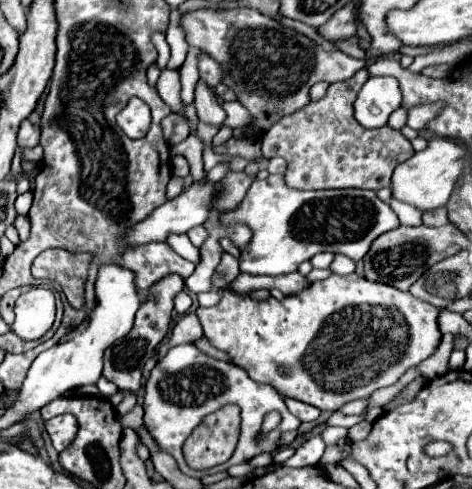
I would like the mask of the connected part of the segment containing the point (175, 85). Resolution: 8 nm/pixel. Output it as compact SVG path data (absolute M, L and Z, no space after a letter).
M163 70L159 80L157 80L157 92L163 98L163 102L167 102L167 106L171 110L179 110L181 108L181 98L179 98L179 70Z

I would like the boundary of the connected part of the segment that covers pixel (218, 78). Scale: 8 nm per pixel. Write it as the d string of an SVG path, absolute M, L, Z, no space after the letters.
M201 54L201 56L199 56L197 68L199 68L199 78L201 78L201 80L205 80L211 88L215 88L217 84L223 82L221 66L219 66L215 60L211 60L207 54Z

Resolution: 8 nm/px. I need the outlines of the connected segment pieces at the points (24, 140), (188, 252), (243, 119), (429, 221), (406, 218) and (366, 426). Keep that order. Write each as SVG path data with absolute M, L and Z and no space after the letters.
M23 120L21 128L19 128L19 134L17 134L19 146L21 148L25 148L25 146L33 148L33 146L39 144L39 138L41 138L41 130L35 124L31 124L29 120Z
M181 234L181 236L171 236L171 238L167 240L167 244L169 244L179 256L183 256L185 260L189 260L189 262L193 262L193 264L199 262L199 248L193 246L191 240L189 240L185 234Z
M223 102L223 110L227 112L225 126L231 128L243 128L249 122L249 112L241 102Z
M439 208L437 212L425 212L423 214L423 224L425 226L445 226L447 222L449 222L447 208Z
M391 200L389 204L403 226L419 226L421 224L421 212L417 212L417 208L413 208L405 202L399 202L399 200Z
M365 420L365 422L361 422L361 424L353 426L353 428L349 428L349 436L347 436L347 440L349 440L349 442L357 442L357 440L365 440L369 432L371 432L371 424L369 424L369 422Z

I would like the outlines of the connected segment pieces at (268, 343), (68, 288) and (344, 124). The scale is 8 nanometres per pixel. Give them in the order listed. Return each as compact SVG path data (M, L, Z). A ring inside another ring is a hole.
M355 272L353 274L347 274L347 276L335 276L331 274L327 280L321 280L321 282L313 282L309 284L307 288L303 288L301 292L297 294L291 294L291 296L285 296L283 300L275 300L275 298L267 298L267 300L255 300L251 298L249 294L237 294L233 290L223 290L221 292L221 302L213 308L197 308L197 316L201 320L201 326L203 326L203 332L205 332L205 338L209 338L209 342L217 348L217 350L223 350L231 356L233 364L241 366L249 376L257 376L257 382L261 384L271 384L273 388L277 388L277 392L285 398L293 398L293 400L299 400L299 402L307 402L311 406L317 406L319 410L329 410L329 412L335 412L339 410L343 404L351 402L351 400L357 400L357 398L367 398L371 396L375 390L379 388L385 388L385 386L391 386L395 384L409 368L417 366L419 362L423 362L425 358L429 358L437 346L441 344L441 330L439 330L439 318L441 310L431 306L429 302L423 302L423 300L415 300L409 292L401 292L393 286L387 286L387 284L381 284L381 282L371 282L363 276L357 276ZM353 342L353 370L347 370L343 368L343 358L339 358L339 354Z
M49 248L33 260L31 274L33 278L55 280L67 296L67 302L73 308L79 308L83 306L83 284L87 280L89 258L89 254L71 254L61 248Z
M363 68L361 72L357 72L353 78L331 84L327 88L327 94L317 100L317 102L309 102L303 110L295 112L293 116L285 116L281 118L269 132L265 132L261 146L263 146L263 156L275 158L281 156L287 160L287 172L285 172L285 184L289 188L295 190L331 190L331 188L369 188L369 190L379 190L391 184L391 174L393 170L409 160L415 150L411 146L411 142L407 138L401 136L399 130L391 130L389 126L383 128L361 128L361 124L357 124L357 120L353 118L353 102L357 98L357 92L361 90L361 86L365 84L365 80L369 78L369 72Z

